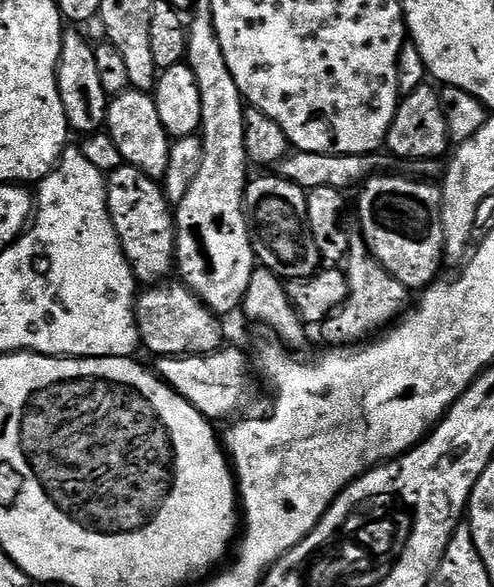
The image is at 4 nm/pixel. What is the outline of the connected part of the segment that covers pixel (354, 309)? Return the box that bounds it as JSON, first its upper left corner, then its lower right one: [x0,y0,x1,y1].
[317,237,409,349]

